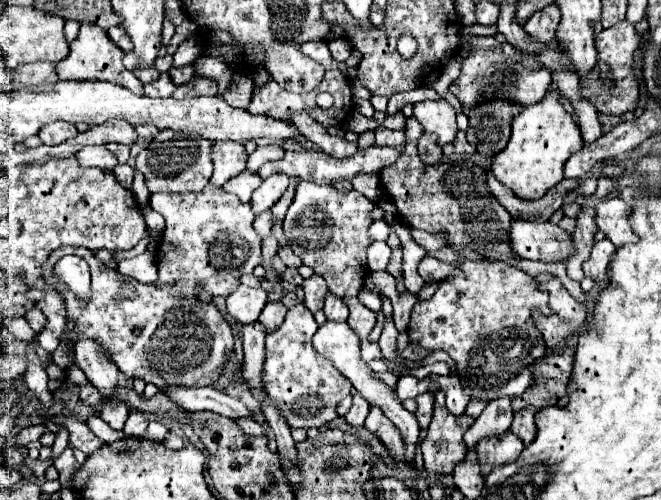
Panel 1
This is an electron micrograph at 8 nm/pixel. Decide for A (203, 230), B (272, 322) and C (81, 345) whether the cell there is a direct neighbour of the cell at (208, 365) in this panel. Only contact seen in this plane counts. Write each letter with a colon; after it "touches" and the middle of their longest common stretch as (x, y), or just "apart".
A: touches (172, 291)
B: apart
C: touches (102, 346)

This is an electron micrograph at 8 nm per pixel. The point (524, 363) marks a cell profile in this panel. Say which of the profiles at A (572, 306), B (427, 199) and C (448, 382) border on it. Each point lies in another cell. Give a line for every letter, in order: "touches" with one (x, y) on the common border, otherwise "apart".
A: touches (542, 312)
B: touches (499, 261)
C: touches (463, 384)

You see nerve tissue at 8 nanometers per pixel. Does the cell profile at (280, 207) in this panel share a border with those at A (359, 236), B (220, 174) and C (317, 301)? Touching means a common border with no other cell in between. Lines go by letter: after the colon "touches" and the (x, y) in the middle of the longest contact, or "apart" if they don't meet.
A: touches (293, 198)
B: apart
C: apart

